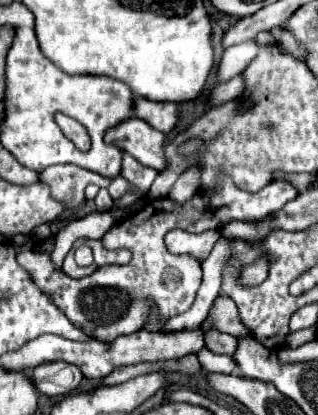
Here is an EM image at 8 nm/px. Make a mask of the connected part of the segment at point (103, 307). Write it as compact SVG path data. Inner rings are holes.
M222 180L214 194L206 192L204 196L192 196L188 204L172 204L172 200L162 198L146 204L142 210L132 216L116 222L102 238L102 246L108 250L126 248L132 252L132 260L126 266L102 266L88 278L70 278L60 268L54 266L50 254L54 250L54 234L36 244L36 248L18 254L18 264L32 276L34 284L68 316L68 320L86 332L104 342L112 342L120 334L132 334L142 328L150 304L158 306L160 316L172 318L186 312L192 306L201 281L200 263L190 255L170 254L164 244L164 236L174 230L186 230L200 233L208 228L222 228L230 220L262 220L272 212L280 210L288 200L294 200L298 190L282 180L270 182L256 194L238 190L232 180Z

